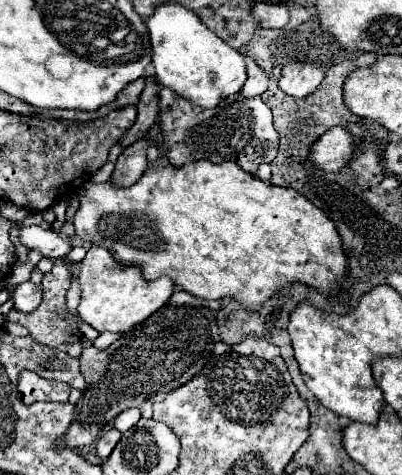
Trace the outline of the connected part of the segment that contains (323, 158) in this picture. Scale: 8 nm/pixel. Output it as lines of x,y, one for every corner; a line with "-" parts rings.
343,127
327,129
309,151
309,159
321,171
341,171
353,153
353,135

